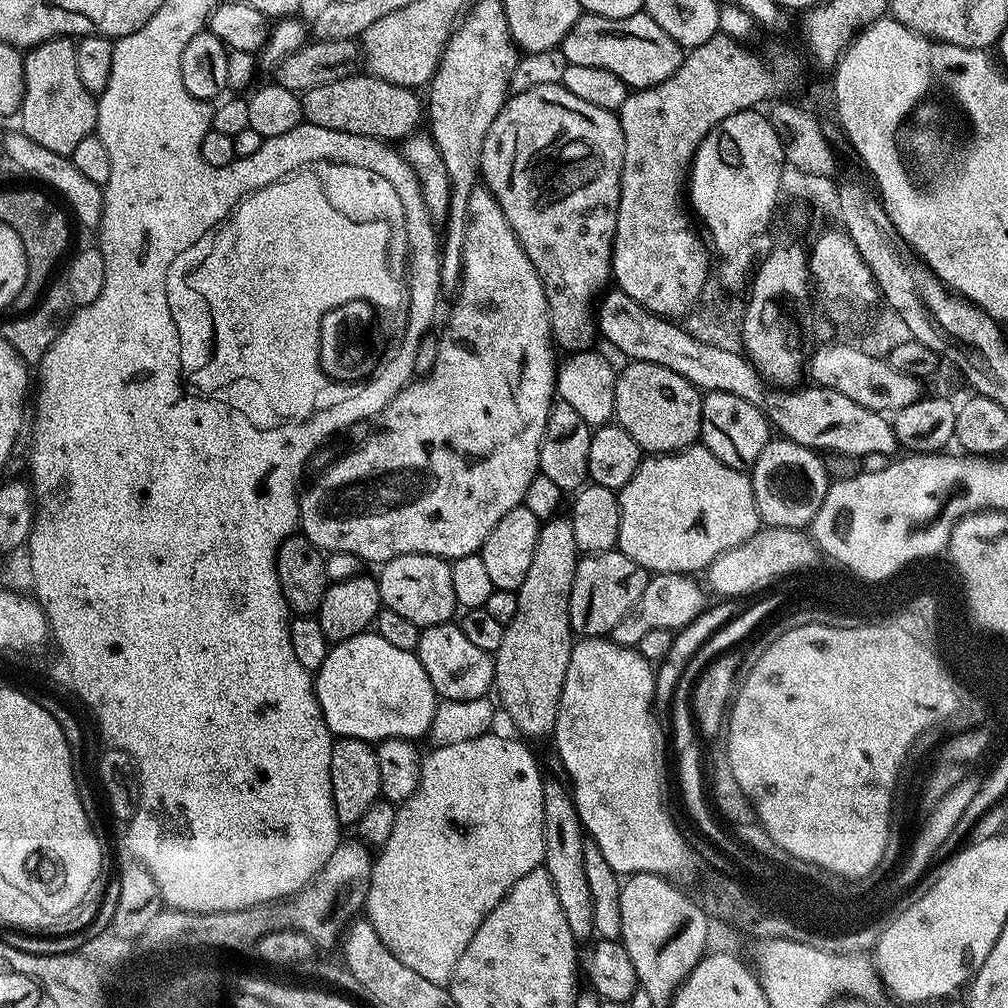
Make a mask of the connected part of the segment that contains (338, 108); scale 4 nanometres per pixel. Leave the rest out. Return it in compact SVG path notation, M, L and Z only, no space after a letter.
M353 74L342 78L338 82L330 82L330 86L314 86L314 90L303 93L303 119L314 126L326 126L326 130L338 130L346 134L359 136L373 136L376 140L385 142L403 142L417 131L416 128L426 116L426 108L415 91L403 88L394 82L386 82L382 78L371 74Z

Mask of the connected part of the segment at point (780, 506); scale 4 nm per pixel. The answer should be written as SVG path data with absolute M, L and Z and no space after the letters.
M783 438L769 439L752 469L754 502L761 521L769 528L807 529L828 493L830 475L813 449Z

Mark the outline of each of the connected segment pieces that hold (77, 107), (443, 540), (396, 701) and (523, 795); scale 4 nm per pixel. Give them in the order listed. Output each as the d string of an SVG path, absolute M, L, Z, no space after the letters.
M71 39L47 40L24 52L26 90L18 113L19 127L38 146L54 150L54 154L71 157L82 138L96 131L97 97L82 82L76 57L76 45Z
M478 186L470 194L470 202L468 203L468 225L466 226L466 242L464 243L464 249L462 250L462 262L464 263L464 273L460 279L460 291L455 293L454 300L456 305L452 308L452 313L448 316L448 329L444 333L438 336L439 344L437 346L437 361L434 362L433 369L430 370L428 376L421 376L413 379L411 382L405 384L404 389L400 391L388 403L385 408L380 411L379 416L375 417L374 425L376 429L357 446L353 452L345 454L341 460L336 460L312 485L303 489L300 497L300 522L298 525L299 531L310 542L314 542L314 546L318 546L320 551L327 554L329 552L345 552L346 554L358 554L358 558L367 562L369 565L379 566L387 562L387 560L393 560L399 556L405 556L406 554L414 554L415 552L421 552L422 554L430 554L431 556L442 556L445 560L451 562L462 558L466 554L477 554L480 548L486 542L486 538L490 534L490 530L494 530L494 526L498 526L498 522L502 522L502 518L506 518L506 514L510 514L510 510L521 507L524 502L524 495L526 490L530 486L530 482L539 473L540 470L540 447L542 446L542 438L544 437L544 431L546 430L546 422L548 421L548 415L552 409L554 403L554 397L556 396L556 373L558 371L558 360L552 357L552 348L554 349L554 341L552 339L552 327L550 326L550 318L548 317L548 303L546 302L546 294L542 290L542 282L538 278L538 274L534 270L534 266L530 262L530 258L526 258L524 253L524 247L518 242L518 238L514 234L514 230L510 226L510 222L506 222L506 214L502 214L502 206L498 206L498 198L494 196L491 190L485 186Z
M372 630L354 638L335 641L326 654L326 662L322 662L320 669L314 673L314 683L322 718L336 738L345 736L369 742L402 738L416 742L419 736L427 737L434 722L438 697L422 662L415 652L398 650L398 646L386 642L386 638L376 635Z
M489 734L470 738L470 742L454 742L454 746L433 747L432 753L425 755L422 759L422 774L418 782L418 790L396 810L396 821L394 831L390 838L379 849L378 855L372 861L372 873L370 874L370 890L368 891L368 902L366 905L366 919L378 932L378 937L398 958L398 962L410 966L422 978L428 979L435 984L447 985L454 974L454 966L458 966L458 958L470 946L470 938L478 934L478 926L486 922L486 914L502 902L502 898L510 889L517 884L530 870L541 867L544 862L544 851L546 842L542 834L542 794L544 793L545 777L540 776L540 768L536 765L536 756L527 748L525 741L520 738L511 740L508 736L495 736Z

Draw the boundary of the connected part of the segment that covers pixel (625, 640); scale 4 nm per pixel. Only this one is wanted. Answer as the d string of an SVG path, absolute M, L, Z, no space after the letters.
M658 572L649 575L646 590L642 590L642 598L638 598L638 602L634 602L626 618L622 618L618 626L614 626L614 630L610 633L611 639L625 646L638 646L649 630L659 628L679 630L686 627L704 608L706 588L701 581L699 584L696 580L699 579L682 572Z

